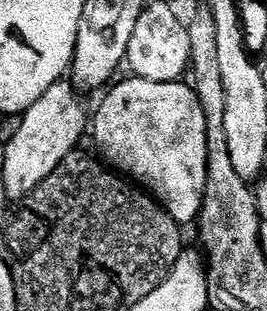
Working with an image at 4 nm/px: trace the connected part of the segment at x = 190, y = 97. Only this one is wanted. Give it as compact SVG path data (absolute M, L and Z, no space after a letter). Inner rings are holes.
M127 79L120 85L117 83L109 87L103 93L104 101L96 112L96 121L93 124L91 121L90 132L91 135L92 132L96 135L96 144L101 152L99 155L117 173L131 178L143 191L151 194L168 211L170 218L174 218L174 222L181 226L195 225L200 219L208 169L206 114L202 110L200 99L196 96L195 87L191 83L184 84L185 82Z

